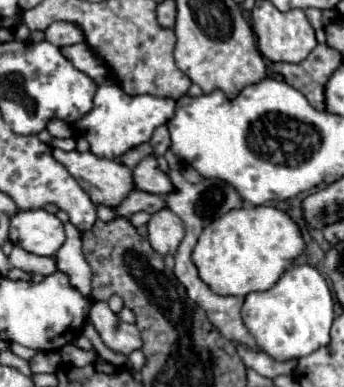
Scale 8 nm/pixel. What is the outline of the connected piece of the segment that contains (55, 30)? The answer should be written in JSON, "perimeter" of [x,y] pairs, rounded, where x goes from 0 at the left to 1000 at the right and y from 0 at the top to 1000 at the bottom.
{"perimeter":[[[157,57],[134,78],[134,103],[145,114],[180,124],[180,119],[209,119],[209,114],[244,109],[244,93],[238,93],[233,72],[203,62],[203,57]]]}

